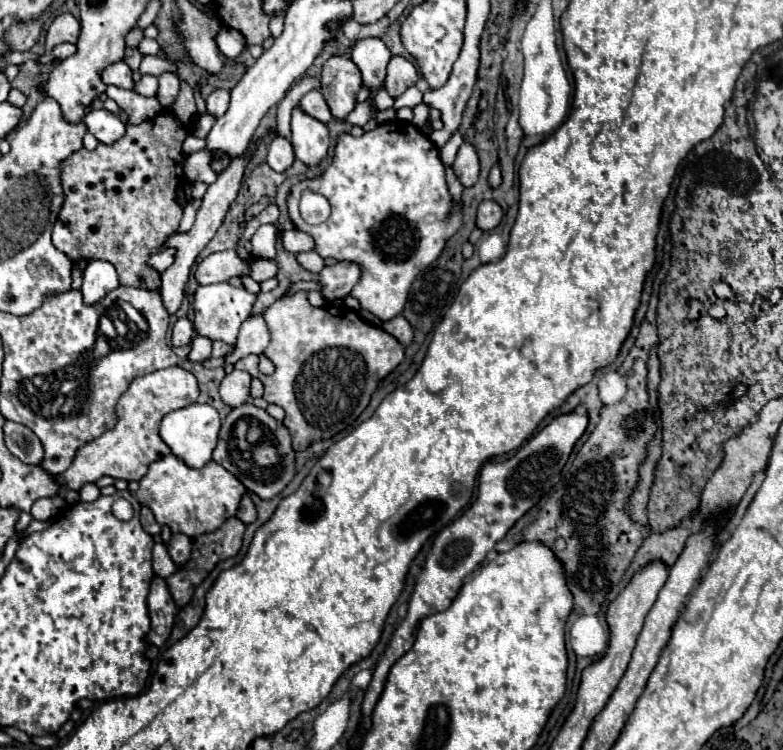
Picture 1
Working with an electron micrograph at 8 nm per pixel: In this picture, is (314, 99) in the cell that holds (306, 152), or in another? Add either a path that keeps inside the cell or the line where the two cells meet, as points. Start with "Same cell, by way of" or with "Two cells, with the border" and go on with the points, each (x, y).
Two cells, with the border (298, 106), (300, 106), (308, 115), (311, 115), (312, 117), (318, 119), (318, 121), (321, 121), (322, 123), (326, 124)

